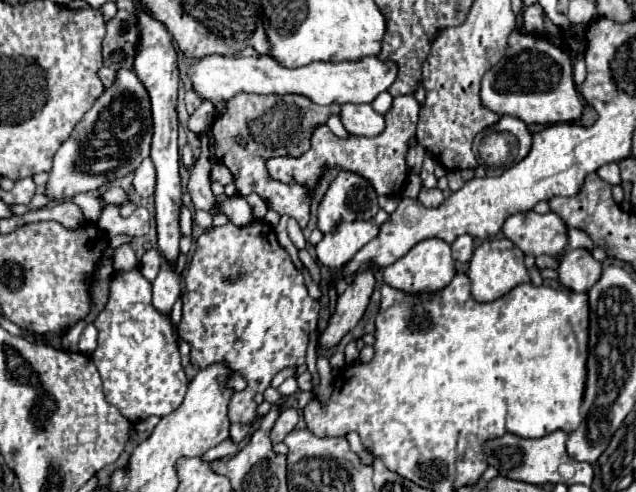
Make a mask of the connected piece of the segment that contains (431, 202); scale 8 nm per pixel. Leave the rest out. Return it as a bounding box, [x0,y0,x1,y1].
[419,188,445,208]

